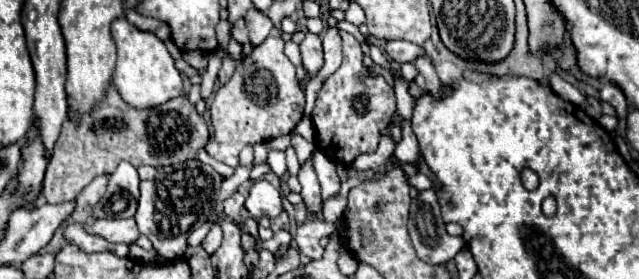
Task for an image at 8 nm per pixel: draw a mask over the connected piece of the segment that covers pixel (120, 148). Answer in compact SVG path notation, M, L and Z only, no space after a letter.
M110 85L100 101L100 107L82 113L78 123L72 119L64 121L46 169L42 189L44 199L48 203L74 199L96 175L110 175L120 161L130 161L134 167L166 167L194 159L198 149L206 145L208 137L210 133L206 121L196 113L194 105L190 105L184 95L152 109L134 109L124 103L116 87Z

